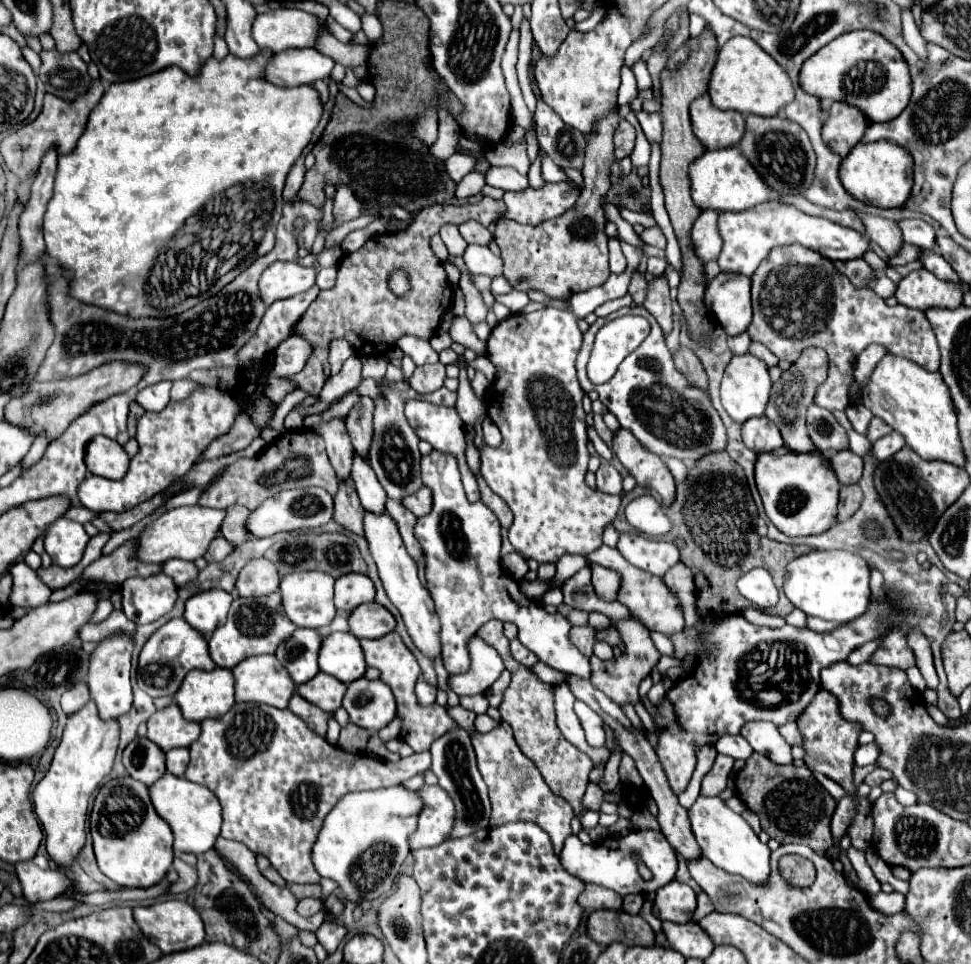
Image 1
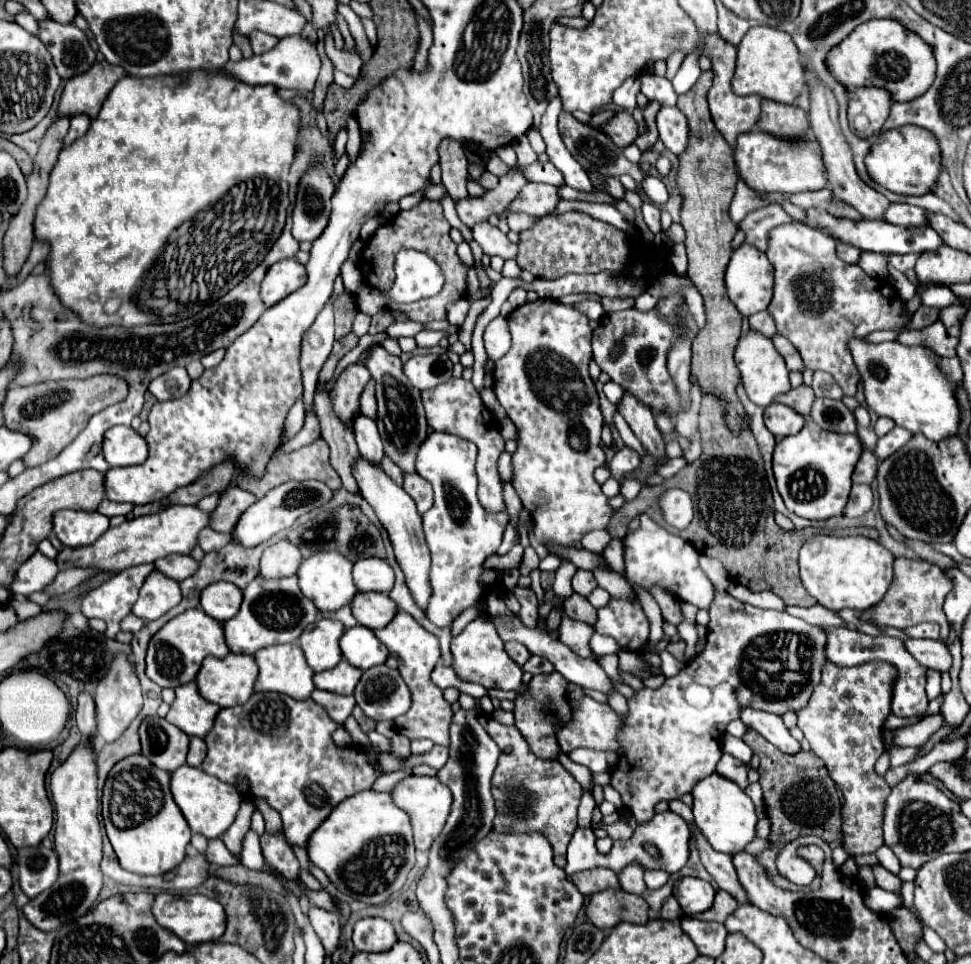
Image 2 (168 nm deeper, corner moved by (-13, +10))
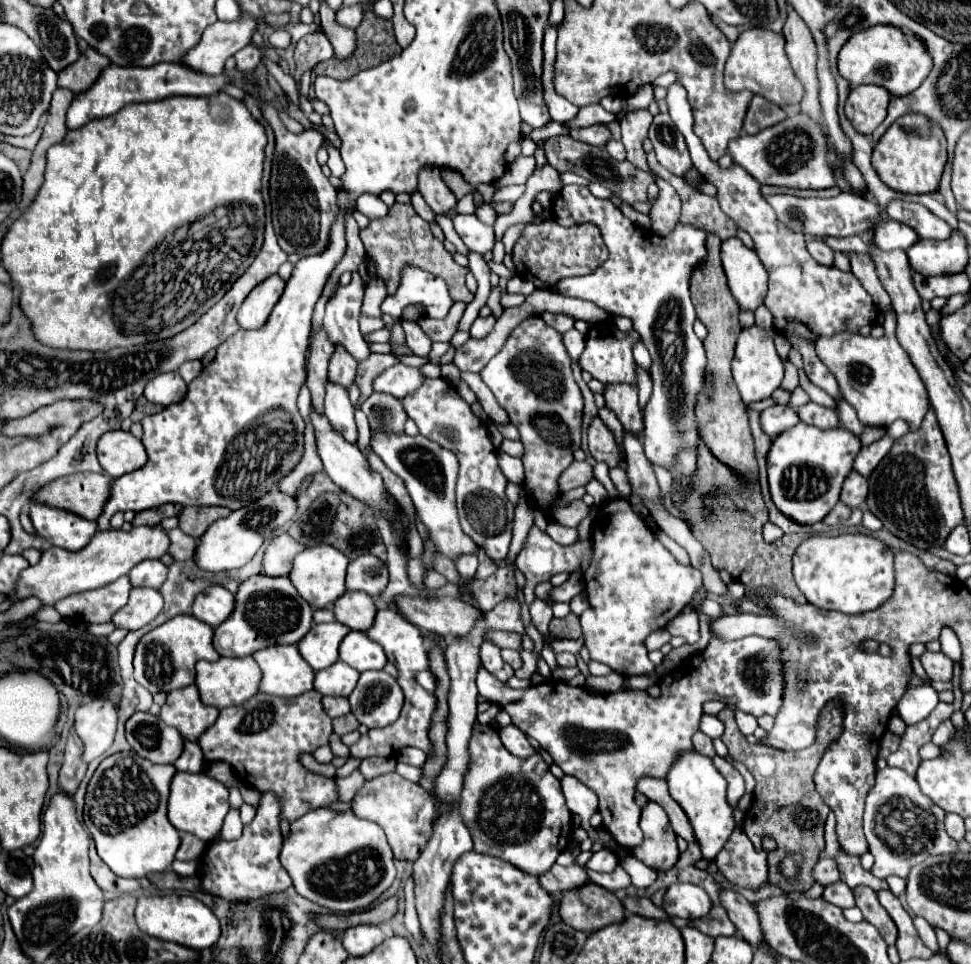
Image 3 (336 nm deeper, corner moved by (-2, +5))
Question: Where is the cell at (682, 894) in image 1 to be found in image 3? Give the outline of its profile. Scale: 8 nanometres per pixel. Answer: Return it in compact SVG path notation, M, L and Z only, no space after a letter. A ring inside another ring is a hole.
M673 884L667 888L663 910L677 918L703 918L711 910L711 900L707 892L693 884Z

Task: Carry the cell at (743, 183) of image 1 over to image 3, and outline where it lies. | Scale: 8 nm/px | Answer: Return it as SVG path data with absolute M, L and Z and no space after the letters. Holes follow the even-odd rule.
M795 114L777 124L775 128L767 128L763 132L757 132L755 136L741 134L739 138L729 142L729 154L735 164L745 168L759 184L769 184L769 186L785 186L785 188L831 188L835 184L831 168L827 168L827 154L825 154L825 134L819 124L813 124L809 116Z

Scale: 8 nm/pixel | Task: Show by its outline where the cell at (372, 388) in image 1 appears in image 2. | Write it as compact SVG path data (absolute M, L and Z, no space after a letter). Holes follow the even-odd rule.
M362 363L348 365L336 379L336 383L330 391L330 399L332 399L332 407L334 407L336 415L346 425L352 425L354 413L360 411L360 403L358 403L360 393L368 381L370 381L370 373Z

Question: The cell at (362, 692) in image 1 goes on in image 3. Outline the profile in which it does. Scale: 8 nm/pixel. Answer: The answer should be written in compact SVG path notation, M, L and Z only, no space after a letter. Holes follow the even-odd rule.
M361 672L351 696L351 712L367 728L383 728L393 724L403 708L403 692L387 672Z

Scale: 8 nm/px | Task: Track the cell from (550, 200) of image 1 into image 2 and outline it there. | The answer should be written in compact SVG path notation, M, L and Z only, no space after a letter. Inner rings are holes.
M528 183L518 197L508 205L510 211L524 211L530 215L546 215L558 203L558 187L548 183Z

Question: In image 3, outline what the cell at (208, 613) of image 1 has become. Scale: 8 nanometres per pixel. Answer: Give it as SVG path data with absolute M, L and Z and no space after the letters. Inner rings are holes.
M209 586L203 592L199 592L193 600L193 616L211 628L217 628L221 622L225 622L235 606L233 594L225 590L223 586Z

